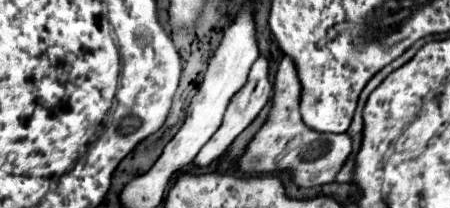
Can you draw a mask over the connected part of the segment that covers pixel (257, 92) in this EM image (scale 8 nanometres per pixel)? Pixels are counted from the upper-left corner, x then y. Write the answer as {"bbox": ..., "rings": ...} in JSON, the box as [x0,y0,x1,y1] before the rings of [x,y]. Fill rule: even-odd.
{"bbox":[192,57,272,169],"rings":[[[258,57],[256,63],[252,65],[250,73],[248,73],[248,79],[244,83],[244,87],[230,99],[226,111],[224,111],[224,117],[222,117],[222,125],[218,127],[218,131],[210,137],[210,141],[198,151],[198,155],[192,159],[192,165],[198,167],[198,169],[204,169],[208,167],[212,161],[216,161],[226,149],[228,145],[252,123],[252,119],[260,113],[260,109],[268,103],[270,99],[270,93],[272,93],[272,83],[268,79],[268,59],[266,57]]]}

